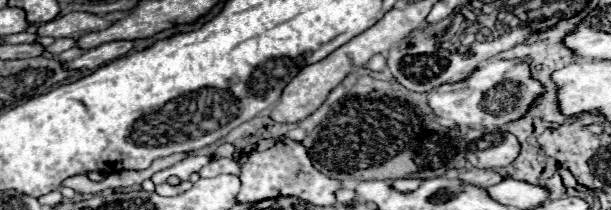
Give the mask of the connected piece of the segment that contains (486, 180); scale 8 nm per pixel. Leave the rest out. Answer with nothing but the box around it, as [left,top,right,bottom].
[460,168,504,186]

